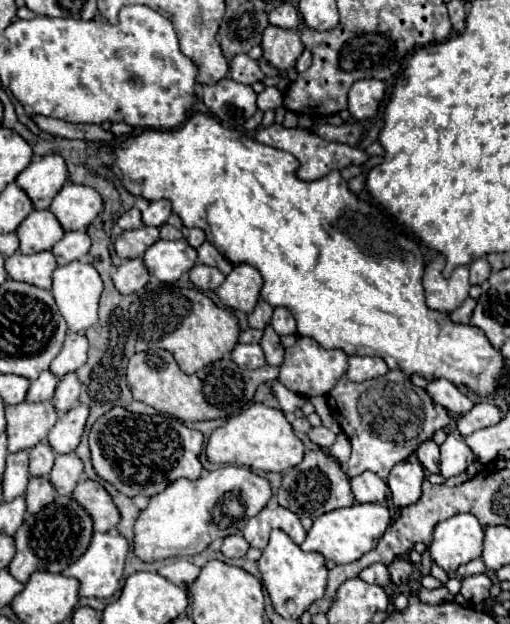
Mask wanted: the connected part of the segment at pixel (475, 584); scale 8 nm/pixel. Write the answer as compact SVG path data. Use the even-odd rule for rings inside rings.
M476 574L476 576L470 576L470 578L462 580L460 594L472 604L480 604L480 602L488 600L490 586L492 586L492 582L486 574Z

